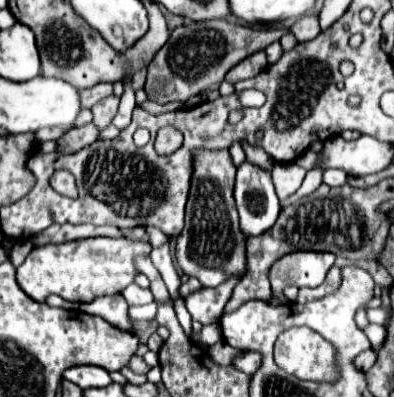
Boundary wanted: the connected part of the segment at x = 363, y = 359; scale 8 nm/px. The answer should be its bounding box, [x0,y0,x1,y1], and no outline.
[354,348,378,372]

